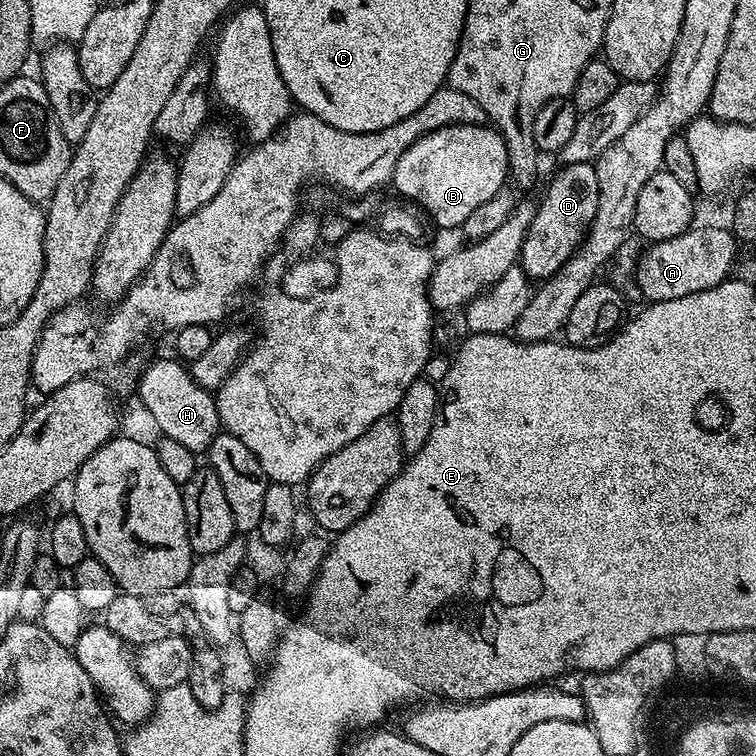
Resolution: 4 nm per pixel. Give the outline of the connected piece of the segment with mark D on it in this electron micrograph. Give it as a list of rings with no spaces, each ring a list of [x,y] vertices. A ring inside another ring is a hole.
[[[565,164],[559,169],[561,172],[548,184],[544,197],[539,197],[534,214],[534,222],[528,227],[524,235],[524,245],[520,251],[518,261],[525,274],[533,281],[543,282],[555,275],[566,263],[576,249],[584,242],[588,229],[594,222],[594,214],[598,214],[598,174],[592,164]]]

